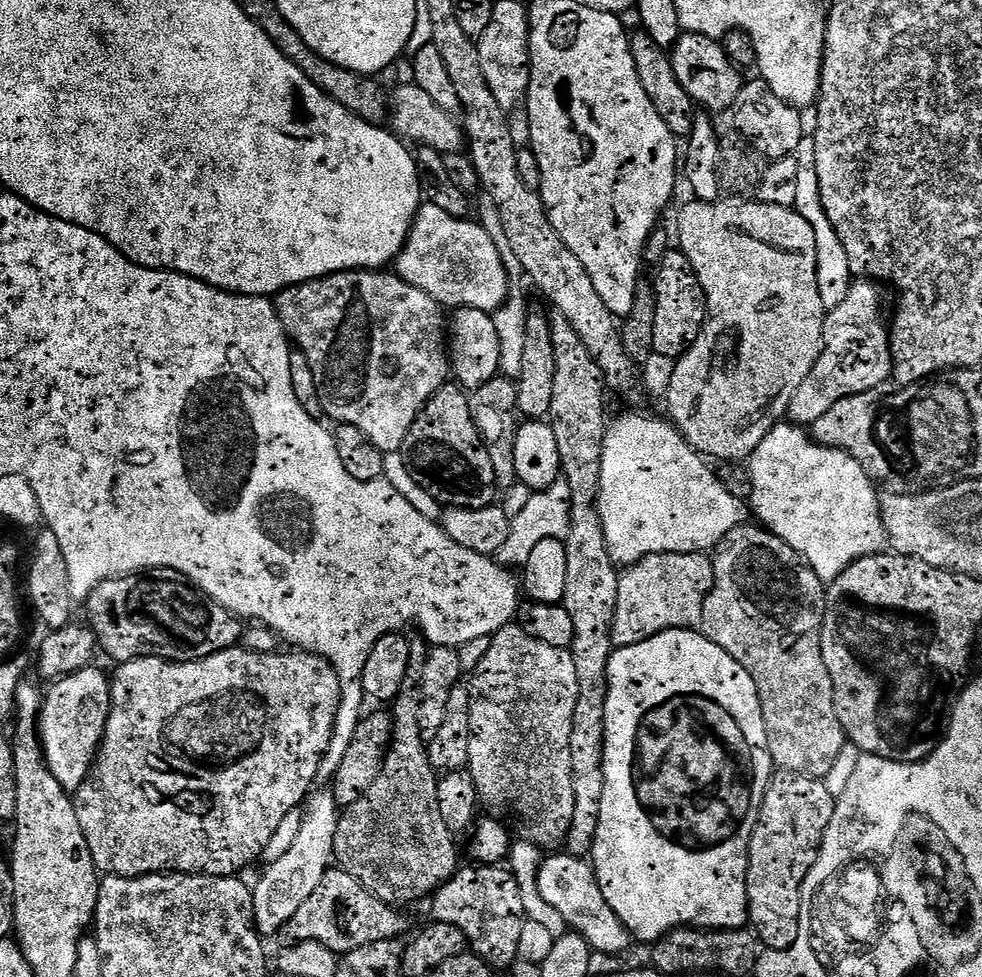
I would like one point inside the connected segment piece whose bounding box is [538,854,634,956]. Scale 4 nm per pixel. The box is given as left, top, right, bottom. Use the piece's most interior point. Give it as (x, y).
(569, 883)

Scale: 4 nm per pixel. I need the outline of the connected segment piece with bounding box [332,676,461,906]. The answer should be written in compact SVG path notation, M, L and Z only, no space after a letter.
M409 676L402 682L402 690L396 696L395 700L390 704L390 715L392 718L392 739L386 748L386 755L382 760L382 767L378 778L370 786L370 790L366 790L366 794L362 794L362 798L358 798L358 802L354 802L350 807L340 812L340 820L336 823L334 830L334 846L332 854L335 863L346 874L350 874L350 878L354 878L365 888L370 894L374 894L374 898L378 898L382 902L393 906L405 906L404 904L416 904L419 900L427 901L433 892L439 890L452 875L458 871L458 865L461 863L460 856L456 853L456 844L454 841L454 833L446 826L446 821L442 818L442 813L438 807L438 786L436 785L438 773L433 768L430 758L428 757L428 745L424 739L424 735L420 733L418 726L418 710L420 709L420 683L419 679Z

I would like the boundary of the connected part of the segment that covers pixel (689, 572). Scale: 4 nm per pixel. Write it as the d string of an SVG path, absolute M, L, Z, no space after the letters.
M702 552L650 554L620 572L618 602L612 619L612 642L616 648L646 642L660 632L675 628L695 629L702 606L714 586L712 561Z

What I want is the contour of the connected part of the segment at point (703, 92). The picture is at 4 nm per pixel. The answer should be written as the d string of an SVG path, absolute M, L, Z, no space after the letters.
M684 32L681 34L670 49L670 59L672 69L682 82L682 90L690 94L693 104L709 113L724 112L733 107L740 93L742 83L741 69L726 58L722 46L708 36L699 36L693 32Z

